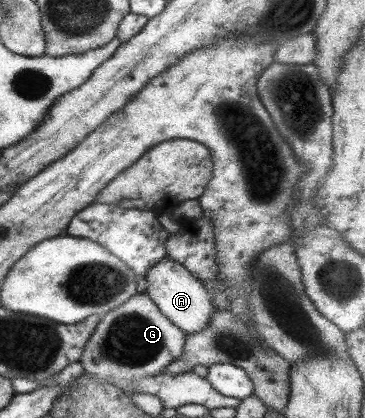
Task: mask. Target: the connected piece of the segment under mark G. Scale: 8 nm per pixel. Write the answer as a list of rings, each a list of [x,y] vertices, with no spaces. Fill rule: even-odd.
[[[136,294],[100,316],[77,362],[83,365],[83,374],[91,378],[119,381],[138,380],[143,376],[155,378],[182,354],[184,334],[158,311],[149,297]]]

